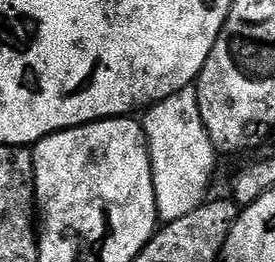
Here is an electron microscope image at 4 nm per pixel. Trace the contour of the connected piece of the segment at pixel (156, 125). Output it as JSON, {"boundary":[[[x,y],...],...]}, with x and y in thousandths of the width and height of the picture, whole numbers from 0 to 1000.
{"boundary":[[[716,332],[662,336],[578,397],[545,401],[527,416],[524,443],[575,836],[615,847],[669,832],[753,760],[749,729],[778,672],[778,595],[785,599],[778,550],[756,527],[756,504],[727,450]]]}

